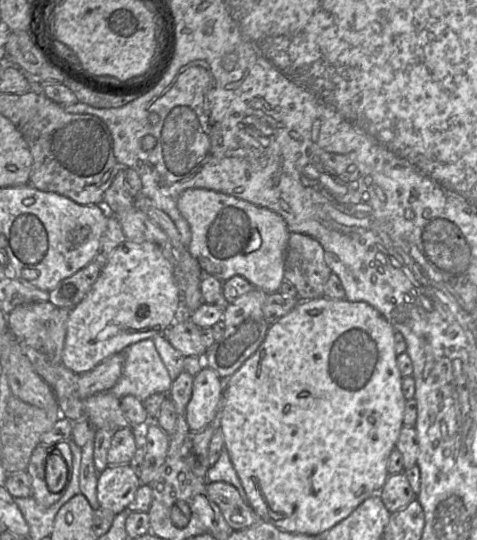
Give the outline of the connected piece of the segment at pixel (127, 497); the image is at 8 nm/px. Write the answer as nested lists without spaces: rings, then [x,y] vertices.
[[[129,464],[108,466],[98,476],[98,503],[102,509],[117,515],[128,509],[141,484],[139,476]]]

